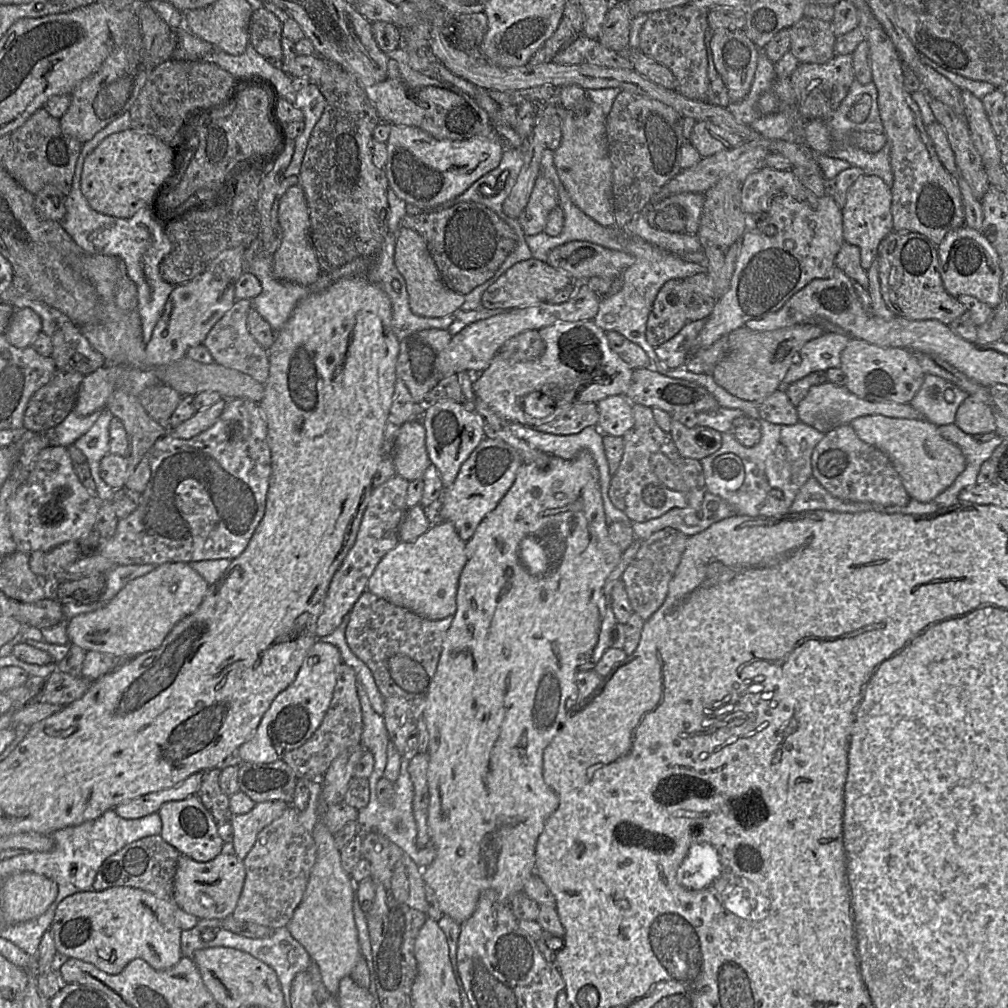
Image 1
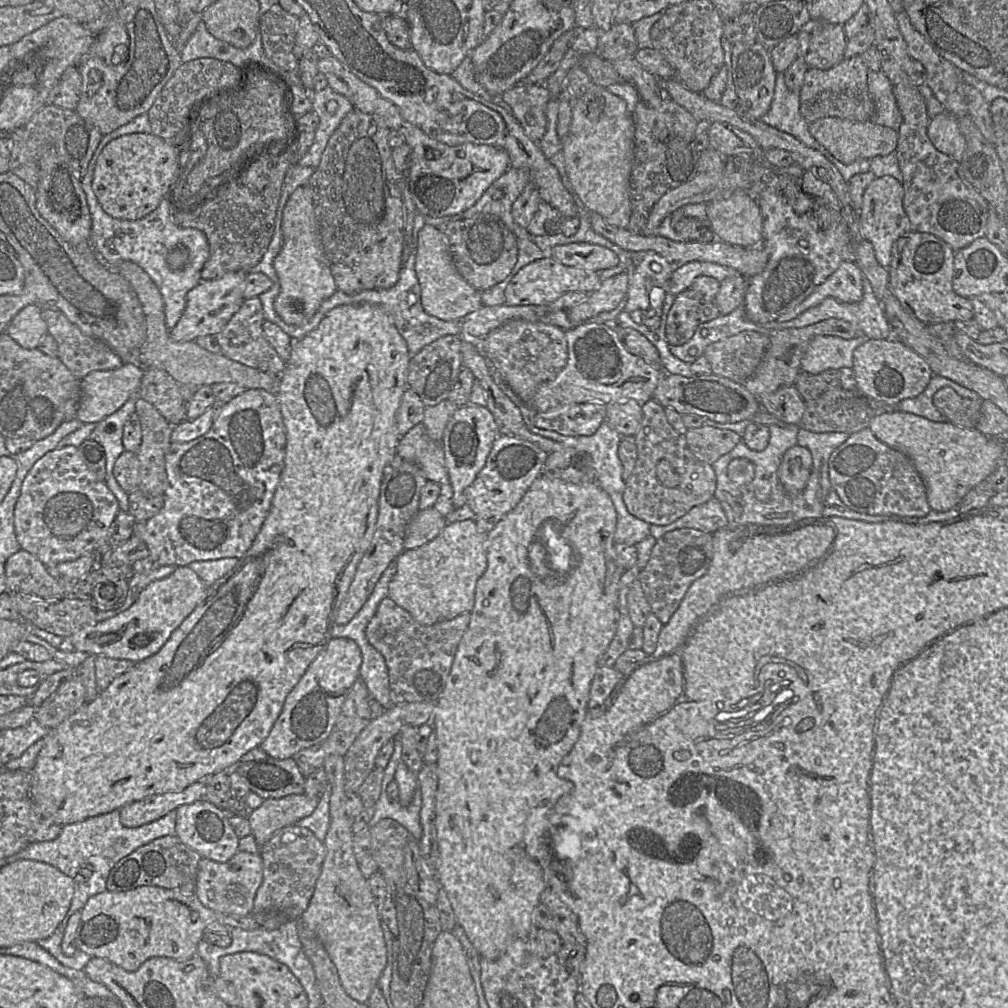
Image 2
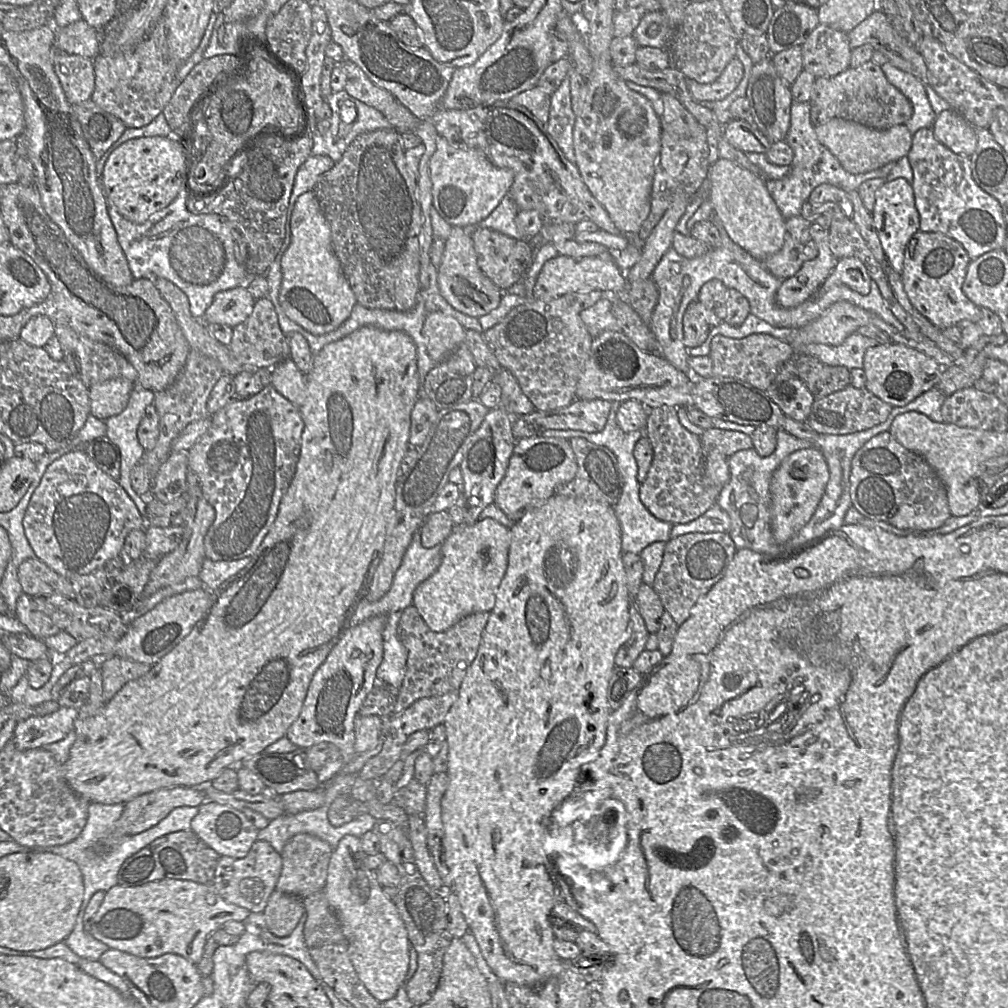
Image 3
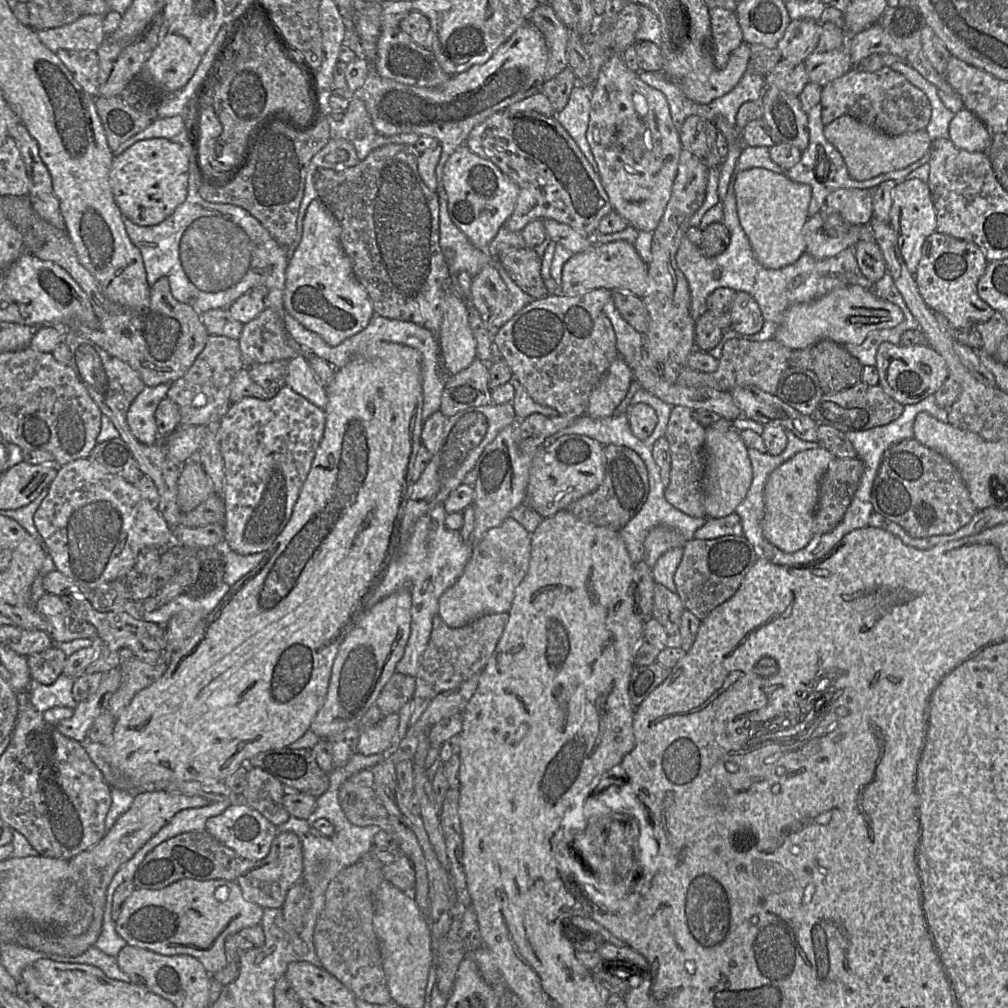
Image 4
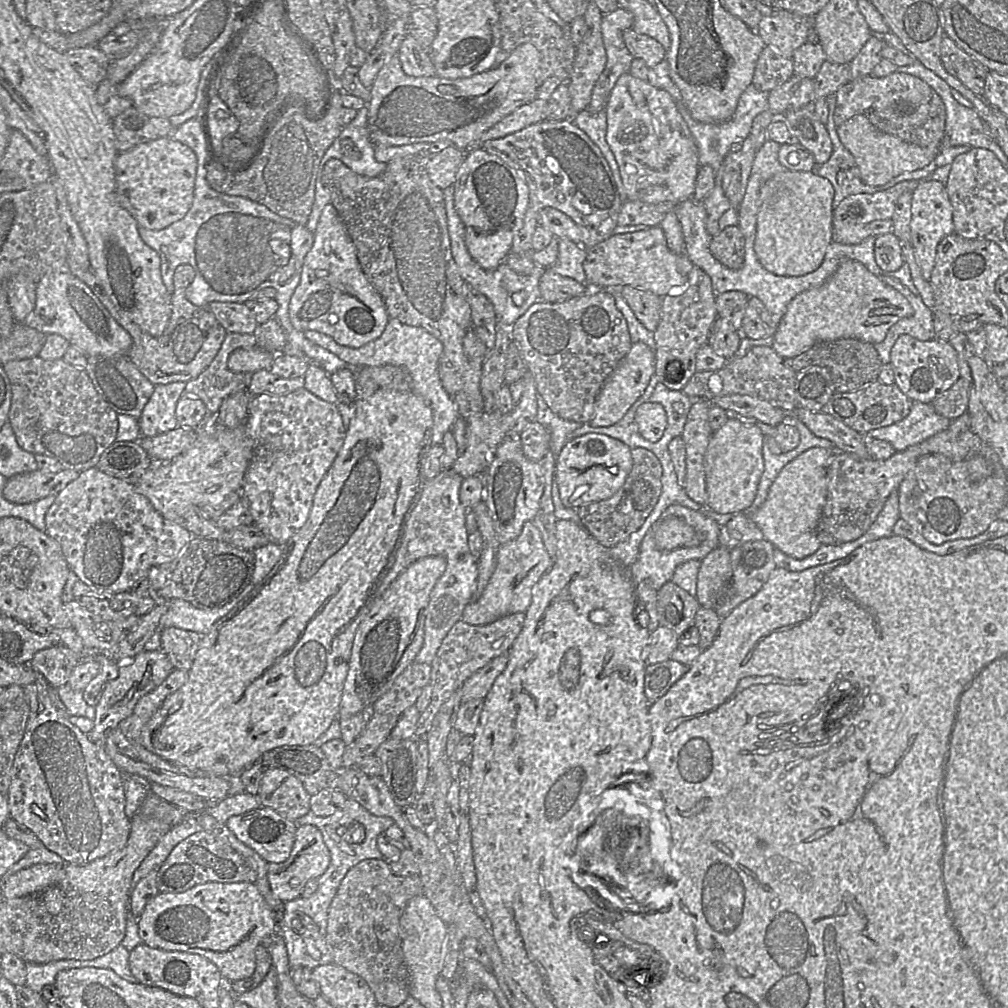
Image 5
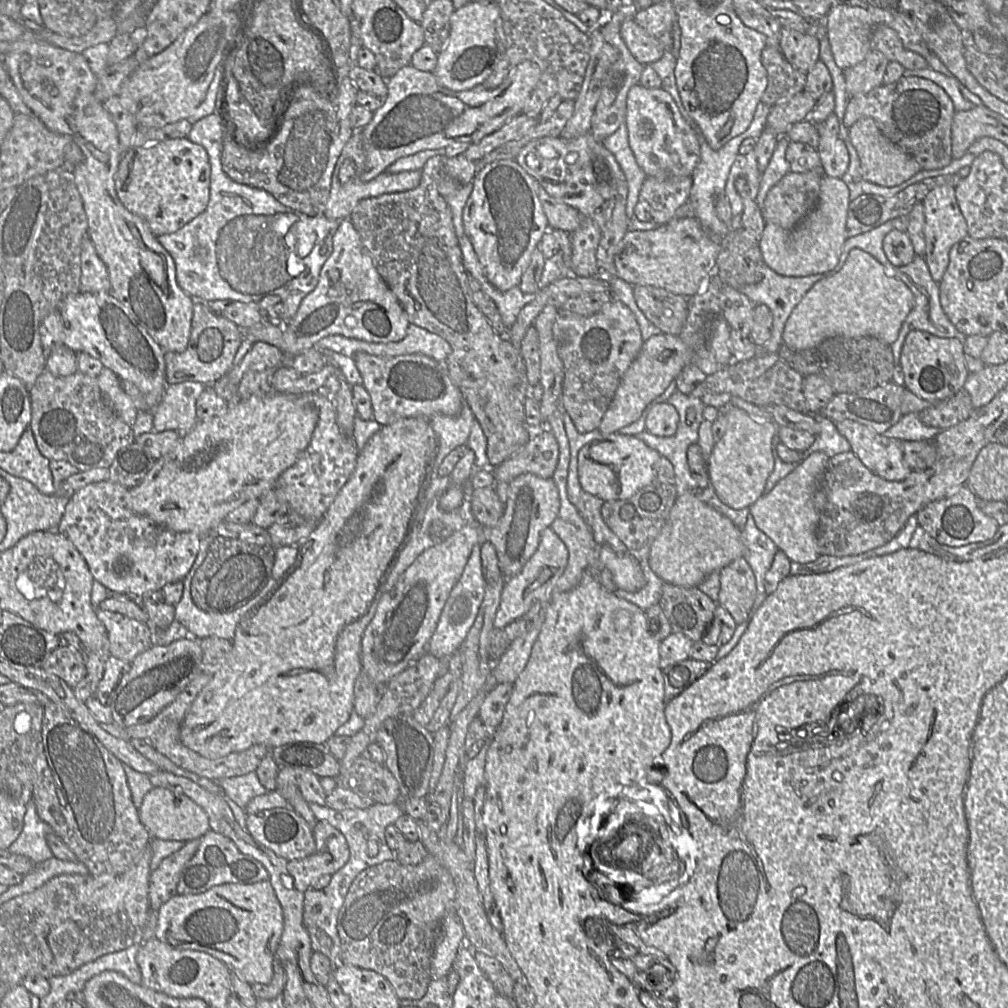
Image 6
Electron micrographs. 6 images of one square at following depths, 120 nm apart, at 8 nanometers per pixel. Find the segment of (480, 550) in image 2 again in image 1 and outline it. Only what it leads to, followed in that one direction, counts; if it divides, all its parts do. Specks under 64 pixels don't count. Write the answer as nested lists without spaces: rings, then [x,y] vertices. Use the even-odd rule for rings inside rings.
[[[442,522],[431,527],[413,542],[399,542],[377,564],[367,582],[367,590],[390,603],[406,608],[416,615],[429,619],[441,620],[456,611],[456,594],[460,574],[467,562],[466,541],[458,535],[454,525]]]

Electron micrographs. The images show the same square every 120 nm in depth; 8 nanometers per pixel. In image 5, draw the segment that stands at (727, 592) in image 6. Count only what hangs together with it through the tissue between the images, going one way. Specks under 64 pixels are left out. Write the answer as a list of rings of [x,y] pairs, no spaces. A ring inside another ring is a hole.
[[[719,545],[700,561],[696,598],[703,608],[713,608],[720,591],[731,581],[730,549]]]

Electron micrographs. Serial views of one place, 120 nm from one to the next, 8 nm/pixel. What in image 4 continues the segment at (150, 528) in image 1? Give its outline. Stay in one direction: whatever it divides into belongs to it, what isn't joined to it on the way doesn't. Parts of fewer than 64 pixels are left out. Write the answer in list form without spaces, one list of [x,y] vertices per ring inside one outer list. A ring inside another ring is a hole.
[[[281,387],[270,399],[243,398],[232,403],[220,419],[220,450],[224,461],[225,543],[240,554],[268,550],[289,522],[301,488],[311,469],[325,429],[325,412],[290,387]]]

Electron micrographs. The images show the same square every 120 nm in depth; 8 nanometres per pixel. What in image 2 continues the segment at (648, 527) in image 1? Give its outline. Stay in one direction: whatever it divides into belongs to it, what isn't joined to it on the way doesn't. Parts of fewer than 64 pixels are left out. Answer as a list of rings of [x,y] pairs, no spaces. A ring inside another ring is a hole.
[[[713,497],[707,502],[690,509],[684,516],[667,525],[650,524],[650,536],[659,539],[665,533],[681,528],[693,528],[714,533],[727,527],[727,516],[718,500]]]

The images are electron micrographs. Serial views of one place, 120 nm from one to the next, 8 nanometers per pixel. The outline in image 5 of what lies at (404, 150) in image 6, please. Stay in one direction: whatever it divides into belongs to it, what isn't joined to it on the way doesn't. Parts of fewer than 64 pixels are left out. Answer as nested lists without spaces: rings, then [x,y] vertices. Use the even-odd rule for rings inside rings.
[[[526,43],[517,47],[498,66],[467,78],[448,79],[438,76],[413,77],[404,73],[397,56],[393,56],[378,72],[370,87],[368,131],[375,147],[401,146],[413,143],[451,141],[453,147],[467,150],[485,131],[501,121],[520,106],[537,98],[537,71],[541,63],[539,50]]]

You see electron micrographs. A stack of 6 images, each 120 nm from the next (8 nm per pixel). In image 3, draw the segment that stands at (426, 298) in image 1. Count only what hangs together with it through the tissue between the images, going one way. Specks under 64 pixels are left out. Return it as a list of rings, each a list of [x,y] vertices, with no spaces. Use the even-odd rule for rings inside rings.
[[[452,227],[437,268],[437,282],[440,294],[454,309],[475,318],[496,309],[504,293],[479,268],[469,228]]]

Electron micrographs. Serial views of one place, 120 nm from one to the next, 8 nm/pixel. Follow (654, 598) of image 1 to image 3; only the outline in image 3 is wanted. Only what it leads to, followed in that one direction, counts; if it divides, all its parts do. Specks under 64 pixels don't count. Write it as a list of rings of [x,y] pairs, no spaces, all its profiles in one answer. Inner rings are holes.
[[[727,532],[688,533],[666,542],[662,563],[652,588],[663,607],[681,625],[697,600],[708,593],[725,575],[737,546]]]

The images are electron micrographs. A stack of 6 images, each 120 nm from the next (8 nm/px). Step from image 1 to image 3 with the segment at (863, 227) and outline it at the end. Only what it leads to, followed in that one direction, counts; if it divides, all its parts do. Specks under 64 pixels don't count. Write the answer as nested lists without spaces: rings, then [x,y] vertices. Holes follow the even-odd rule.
[[[904,178],[885,182],[875,192],[875,205],[871,216],[888,264],[901,274],[907,244],[912,236],[920,231],[920,217],[911,183]]]

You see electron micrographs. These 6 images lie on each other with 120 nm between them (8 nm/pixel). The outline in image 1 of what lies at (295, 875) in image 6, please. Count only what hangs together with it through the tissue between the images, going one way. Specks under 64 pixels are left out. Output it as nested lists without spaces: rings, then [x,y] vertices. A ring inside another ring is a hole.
[[[221,852],[214,859],[199,862],[185,855],[178,858],[172,900],[197,918],[227,918],[234,912],[243,890],[246,869],[235,853]]]

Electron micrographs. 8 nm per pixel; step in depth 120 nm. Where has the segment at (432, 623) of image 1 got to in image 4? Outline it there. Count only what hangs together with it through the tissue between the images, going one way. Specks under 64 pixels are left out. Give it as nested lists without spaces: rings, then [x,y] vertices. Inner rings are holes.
[[[507,612],[482,616],[459,628],[449,627],[439,616],[433,619],[433,628],[427,648],[419,660],[415,675],[415,699],[410,725],[414,724],[440,693],[457,687],[474,674],[480,673],[493,655],[504,628],[509,620]]]

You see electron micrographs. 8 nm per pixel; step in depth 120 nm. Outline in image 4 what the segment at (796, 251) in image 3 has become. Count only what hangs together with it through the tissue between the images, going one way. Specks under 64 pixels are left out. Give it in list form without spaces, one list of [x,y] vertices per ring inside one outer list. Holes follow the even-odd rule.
[[[815,214],[805,222],[802,229],[802,235],[806,244],[806,254],[818,260],[830,258],[846,249],[854,248],[862,238],[862,232],[867,231],[867,225],[851,225],[849,230],[843,235],[832,237],[826,233],[823,227],[823,219],[821,214]]]

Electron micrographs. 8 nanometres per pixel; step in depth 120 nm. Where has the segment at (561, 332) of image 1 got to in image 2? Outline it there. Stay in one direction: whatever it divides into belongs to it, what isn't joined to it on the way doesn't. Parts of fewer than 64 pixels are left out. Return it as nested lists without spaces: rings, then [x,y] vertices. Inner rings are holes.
[[[580,323],[566,330],[566,340],[568,344],[566,366],[555,379],[540,385],[528,402],[535,413],[589,402],[607,405],[635,400],[644,403],[652,399],[659,380],[665,373],[660,366],[651,365],[630,353],[615,330],[605,324]]]

